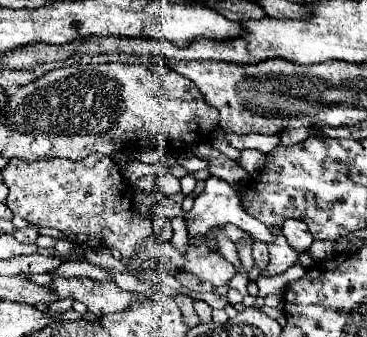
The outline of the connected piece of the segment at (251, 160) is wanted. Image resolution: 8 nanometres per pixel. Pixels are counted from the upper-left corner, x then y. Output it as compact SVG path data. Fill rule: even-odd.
M243 150L241 152L241 158L239 158L239 164L249 172L257 172L261 170L261 166L265 164L265 154L261 154L259 150Z

